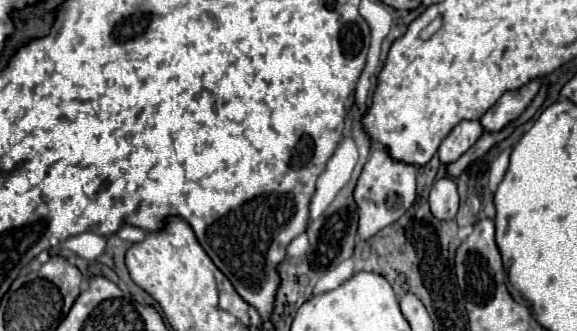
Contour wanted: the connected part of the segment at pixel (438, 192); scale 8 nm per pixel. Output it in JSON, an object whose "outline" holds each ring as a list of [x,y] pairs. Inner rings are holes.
{"outline":[[[444,177],[438,179],[430,191],[430,209],[438,219],[454,219],[458,213],[460,197],[458,197],[458,185],[454,179]]]}

